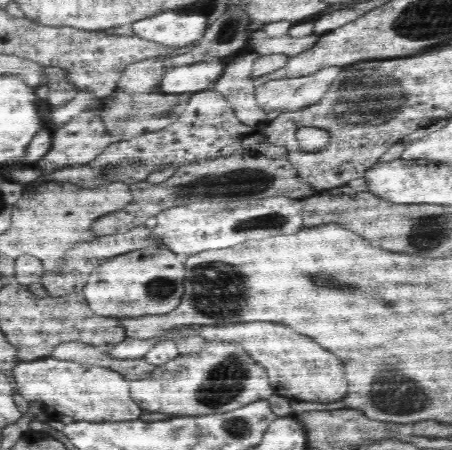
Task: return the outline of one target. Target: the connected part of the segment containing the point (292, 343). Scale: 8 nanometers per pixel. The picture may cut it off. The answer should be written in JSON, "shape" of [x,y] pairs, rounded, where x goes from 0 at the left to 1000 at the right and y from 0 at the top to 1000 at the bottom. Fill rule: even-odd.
{"shape":[[[542,716],[542,720],[502,720],[502,724],[400,724],[383,729],[378,738],[356,742],[352,751],[334,756],[272,756],[263,760],[250,778],[246,791],[254,796],[312,796],[321,791],[347,760],[361,756],[396,756],[405,747],[431,747],[438,742],[454,751],[456,760],[513,760],[533,764],[551,791],[573,804],[591,831],[595,849],[604,853],[608,876],[631,880],[631,884],[666,884],[675,893],[741,893],[754,889],[768,876],[768,840],[763,840],[763,818],[759,804],[728,778],[710,773],[692,751],[666,747],[635,729],[631,720],[600,720],[600,716]],[[639,853],[639,871],[635,867]]]}

